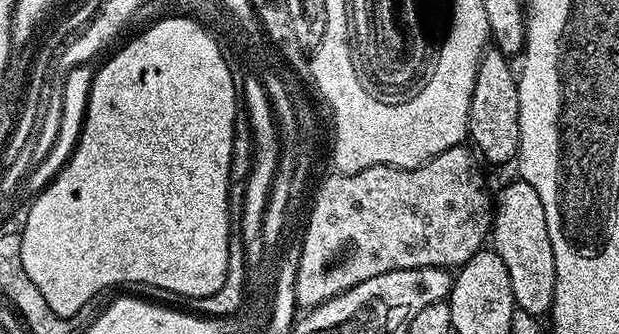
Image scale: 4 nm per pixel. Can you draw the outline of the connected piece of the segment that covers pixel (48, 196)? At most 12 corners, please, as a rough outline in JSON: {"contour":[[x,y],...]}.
{"contour":[[171,20],[26,216],[55,311],[225,283],[237,81]]}

